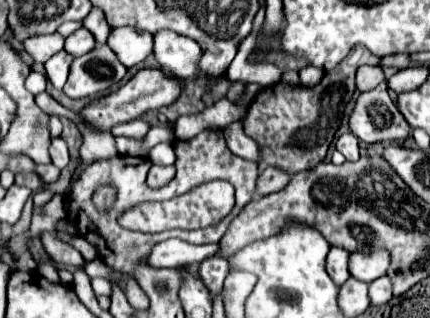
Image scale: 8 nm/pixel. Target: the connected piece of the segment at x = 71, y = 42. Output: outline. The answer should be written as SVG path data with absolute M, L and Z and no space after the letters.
M80 28L80 30L76 30L74 34L70 34L70 36L66 38L64 50L66 50L68 54L72 54L72 56L78 58L78 56L94 50L94 36L92 36L86 28Z

